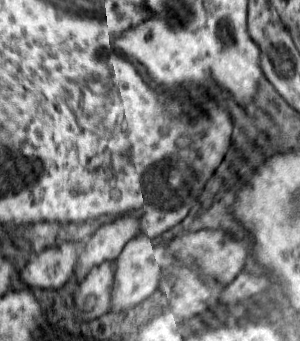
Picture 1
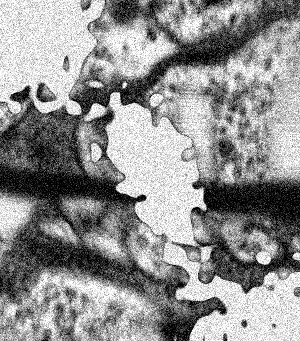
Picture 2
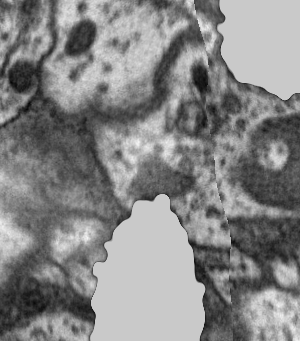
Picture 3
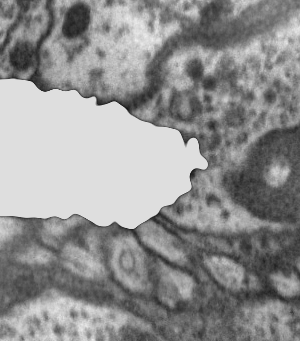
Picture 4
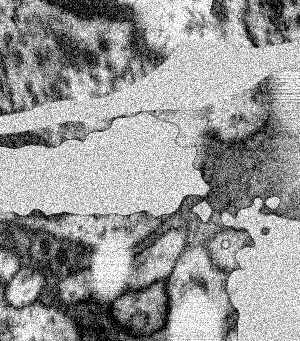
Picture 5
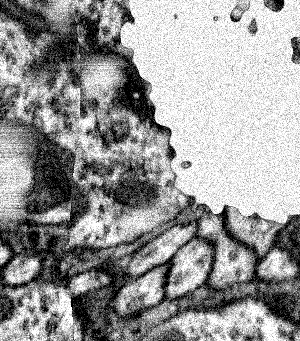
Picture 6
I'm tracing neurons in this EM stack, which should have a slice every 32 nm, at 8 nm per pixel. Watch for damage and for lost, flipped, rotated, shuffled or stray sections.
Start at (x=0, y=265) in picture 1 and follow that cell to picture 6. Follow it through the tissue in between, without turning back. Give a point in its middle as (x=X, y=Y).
(x=23, y=268)

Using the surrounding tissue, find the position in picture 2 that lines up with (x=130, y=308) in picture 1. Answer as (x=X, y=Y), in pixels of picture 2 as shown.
(x=161, y=284)

